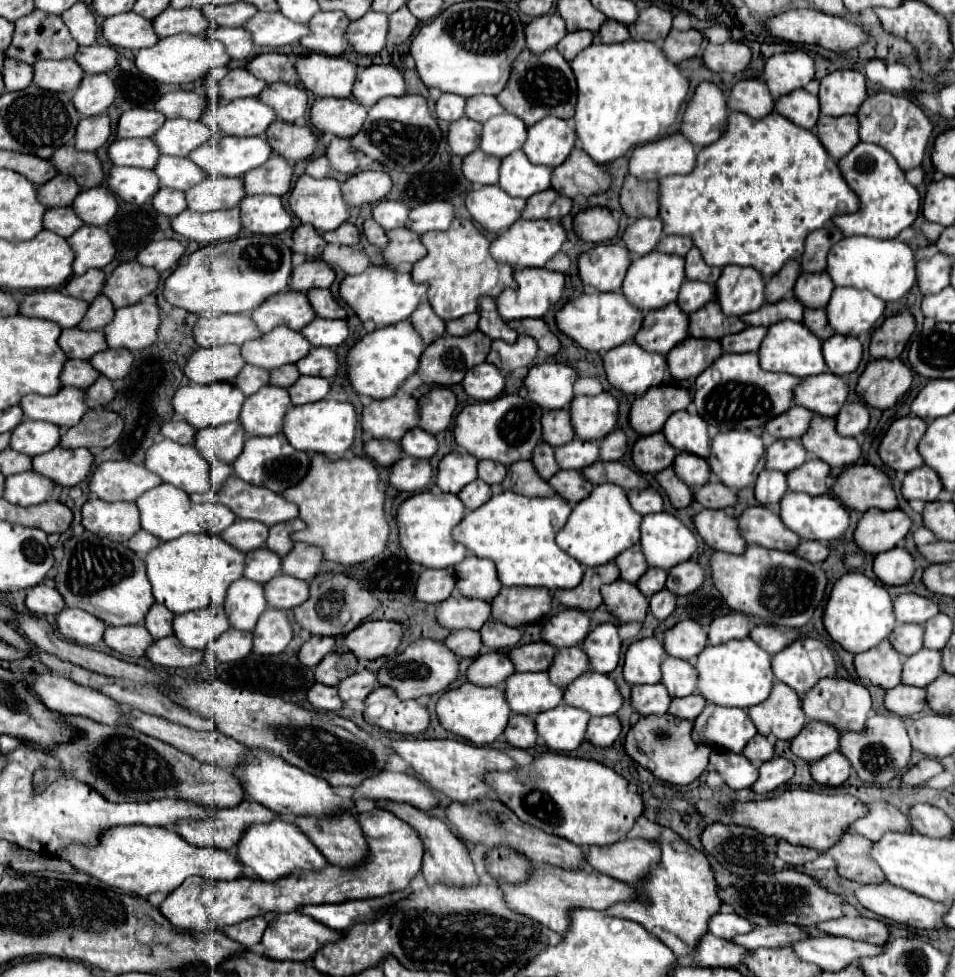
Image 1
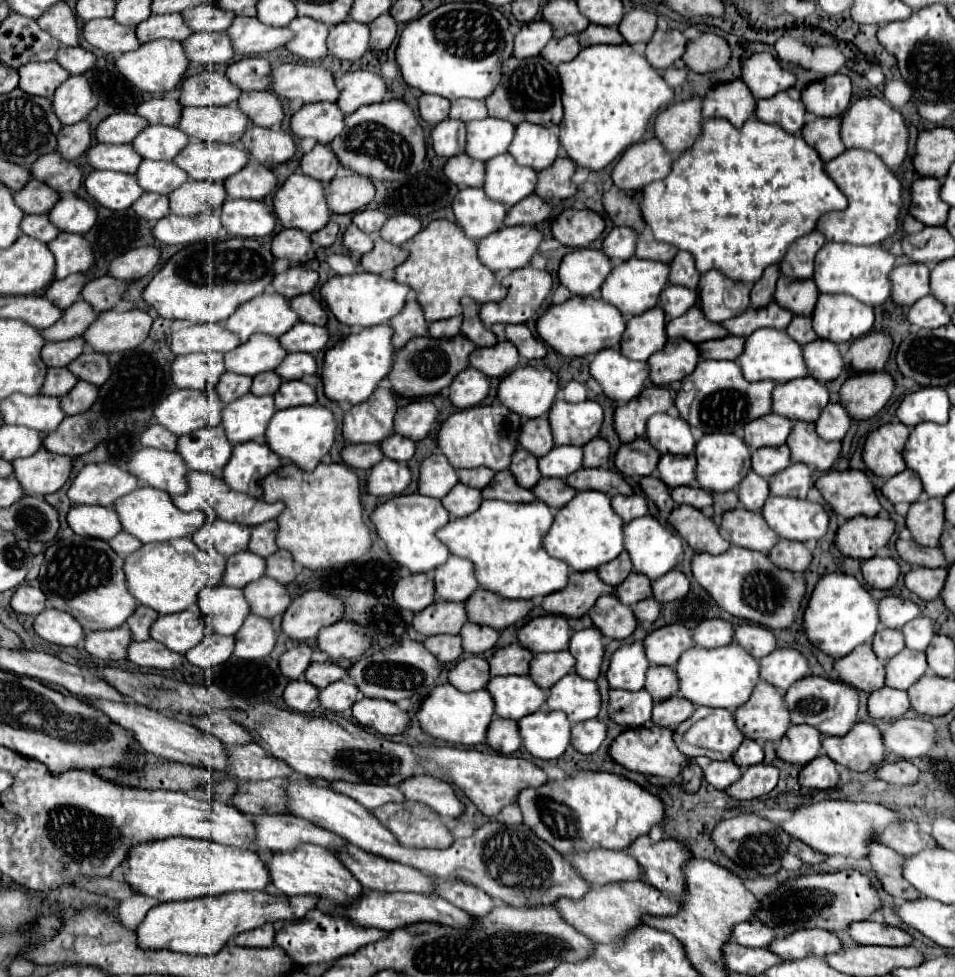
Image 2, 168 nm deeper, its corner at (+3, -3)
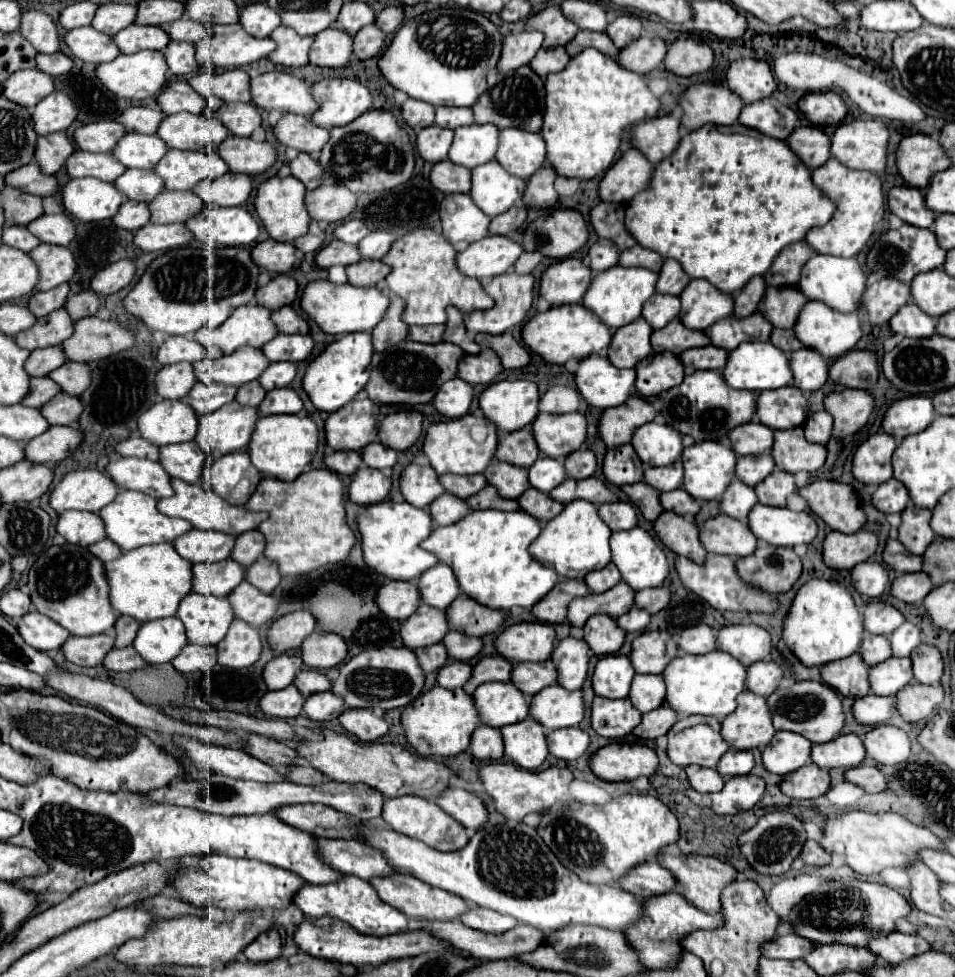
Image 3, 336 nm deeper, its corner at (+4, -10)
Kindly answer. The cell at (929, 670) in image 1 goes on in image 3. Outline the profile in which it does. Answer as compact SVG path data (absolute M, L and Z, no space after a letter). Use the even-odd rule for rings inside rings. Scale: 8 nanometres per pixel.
M890 657L888 661L870 669L870 687L876 695L896 695L912 681L912 661Z

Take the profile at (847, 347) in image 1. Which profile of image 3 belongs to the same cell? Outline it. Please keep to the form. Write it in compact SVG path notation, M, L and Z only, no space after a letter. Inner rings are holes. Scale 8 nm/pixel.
M800 349L790 359L794 387L804 393L818 391L828 381L828 359L814 349Z

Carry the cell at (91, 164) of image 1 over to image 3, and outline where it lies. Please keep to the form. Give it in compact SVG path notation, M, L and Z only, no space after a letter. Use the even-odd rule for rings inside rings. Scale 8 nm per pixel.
M28 163L22 169L16 169L16 171L8 173L6 175L6 185L18 187L18 189L22 189L26 193L40 195L40 197L56 195L60 191L58 179L54 175L42 173L36 163Z

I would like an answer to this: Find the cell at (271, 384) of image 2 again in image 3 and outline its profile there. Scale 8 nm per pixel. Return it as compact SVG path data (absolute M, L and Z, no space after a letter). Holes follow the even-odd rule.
M252 381L248 385L242 385L238 387L238 395L236 395L236 401L240 405L250 405L250 407L258 407L260 401L266 397L266 391L264 387L258 383L258 381Z

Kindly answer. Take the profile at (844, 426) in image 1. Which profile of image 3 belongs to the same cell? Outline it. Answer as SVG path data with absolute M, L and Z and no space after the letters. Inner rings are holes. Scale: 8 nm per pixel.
M828 411L810 413L808 421L804 423L804 433L808 441L826 445L832 439L832 415Z

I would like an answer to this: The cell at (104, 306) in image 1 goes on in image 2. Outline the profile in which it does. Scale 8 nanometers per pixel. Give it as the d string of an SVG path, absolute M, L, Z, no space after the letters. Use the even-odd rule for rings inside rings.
M79 298L73 306L63 310L61 318L53 326L41 330L41 336L47 342L69 340L69 338L81 336L93 322L93 318L97 318L97 312L93 312L93 308L83 298Z

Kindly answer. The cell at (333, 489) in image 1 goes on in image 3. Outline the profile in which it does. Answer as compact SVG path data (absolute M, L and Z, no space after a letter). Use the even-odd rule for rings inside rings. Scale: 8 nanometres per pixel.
M310 469L290 483L278 481L272 477L264 477L246 507L252 511L268 511L270 513L270 517L266 521L262 521L258 531L262 531L266 535L264 555L278 563L280 575L304 575L304 573L310 573L312 569L340 563L340 561L348 559L348 553L356 545L356 535L346 521L344 483L330 469Z

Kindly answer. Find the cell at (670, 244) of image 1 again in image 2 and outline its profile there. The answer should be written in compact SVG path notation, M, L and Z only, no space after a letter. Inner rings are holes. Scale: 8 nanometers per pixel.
M639 240L637 242L637 250L635 250L635 256L637 258L649 258L649 260L657 260L657 262L671 262L673 256L677 254L677 248L673 248L671 244L665 244L665 242L643 242Z

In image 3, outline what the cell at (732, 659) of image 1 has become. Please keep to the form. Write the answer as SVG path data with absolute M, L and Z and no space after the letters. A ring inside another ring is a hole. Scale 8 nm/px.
M712 651L708 655L682 655L676 657L666 669L664 679L668 685L666 701L680 717L686 715L714 715L726 717L736 711L736 697L746 687L746 667L724 651Z

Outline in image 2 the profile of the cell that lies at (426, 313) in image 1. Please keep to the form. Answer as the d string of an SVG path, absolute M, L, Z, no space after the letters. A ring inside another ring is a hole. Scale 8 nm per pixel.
M407 300L405 308L391 318L391 328L393 328L393 338L391 344L395 350L405 346L409 338L415 336L425 336L427 334L427 322L423 318L423 310L417 300Z

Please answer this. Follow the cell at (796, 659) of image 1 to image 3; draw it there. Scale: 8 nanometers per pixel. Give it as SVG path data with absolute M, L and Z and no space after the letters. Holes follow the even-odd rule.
M758 661L748 667L746 687L758 695L772 695L784 679L784 671L774 661Z

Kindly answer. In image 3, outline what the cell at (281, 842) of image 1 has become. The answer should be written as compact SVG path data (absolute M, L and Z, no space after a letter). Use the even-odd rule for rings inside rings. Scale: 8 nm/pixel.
M342 875L338 881L328 883L328 885L306 883L294 895L294 903L302 909L306 917L322 917L322 915L338 917L364 935L392 935L392 933L408 931L406 915L396 911L388 903L380 901L380 897L376 895L374 887L368 881L360 877L352 877L352 875Z

